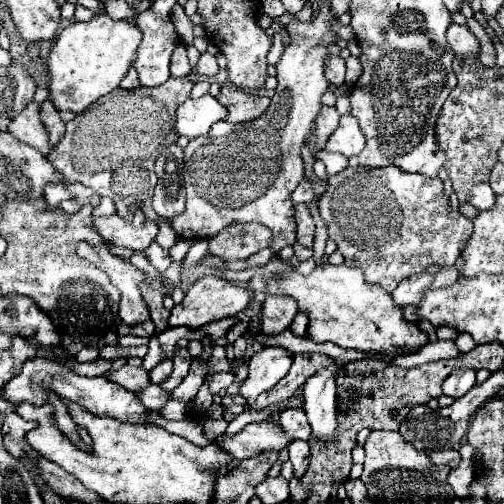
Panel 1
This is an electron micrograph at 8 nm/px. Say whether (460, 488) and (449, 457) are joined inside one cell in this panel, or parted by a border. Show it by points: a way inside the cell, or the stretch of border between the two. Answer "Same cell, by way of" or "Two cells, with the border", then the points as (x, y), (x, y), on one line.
Two cells, with the border (451, 469), (455, 469), (463, 461)

